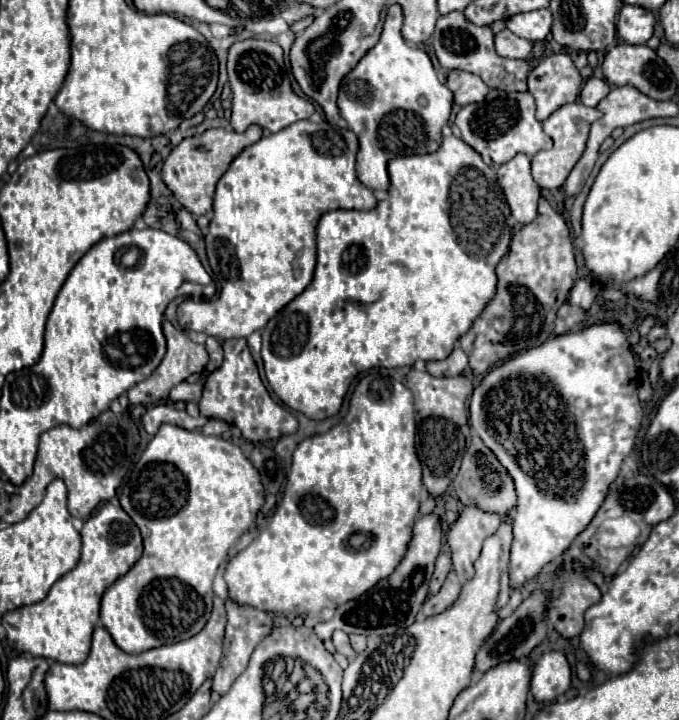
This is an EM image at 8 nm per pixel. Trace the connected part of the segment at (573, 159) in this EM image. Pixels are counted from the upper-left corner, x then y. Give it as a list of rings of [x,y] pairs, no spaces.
[[[571,102],[571,104],[563,104],[559,110],[555,110],[545,122],[543,122],[543,130],[545,134],[549,134],[553,138],[553,148],[551,150],[543,150],[539,154],[533,156],[531,166],[533,166],[533,180],[541,186],[541,188],[561,188],[565,178],[569,176],[571,168],[577,164],[577,160],[581,158],[583,150],[585,150],[585,142],[589,136],[589,128],[591,124],[601,118],[601,112],[597,108],[589,108],[581,102]]]

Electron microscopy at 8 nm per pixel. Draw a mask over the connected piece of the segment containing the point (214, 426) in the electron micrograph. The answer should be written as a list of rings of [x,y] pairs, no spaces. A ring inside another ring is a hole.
[[[207,420],[207,424],[201,428],[203,434],[215,434],[215,436],[221,436],[223,432],[227,432],[231,426],[223,420]]]

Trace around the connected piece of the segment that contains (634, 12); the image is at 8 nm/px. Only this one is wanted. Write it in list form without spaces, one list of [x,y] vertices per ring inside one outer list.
[[[625,4],[617,20],[617,36],[627,44],[645,44],[653,36],[655,16],[653,12]]]

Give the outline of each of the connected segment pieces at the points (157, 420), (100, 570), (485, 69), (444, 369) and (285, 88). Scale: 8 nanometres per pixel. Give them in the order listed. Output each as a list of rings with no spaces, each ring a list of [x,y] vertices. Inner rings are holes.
[[[159,404],[159,406],[153,406],[145,412],[143,416],[143,428],[149,436],[153,436],[153,432],[157,432],[157,428],[161,424],[175,424],[175,426],[181,426],[185,430],[197,430],[205,424],[205,418],[191,418],[187,412],[181,412],[177,408],[173,408],[171,404]]]
[[[117,498],[105,502],[83,524],[81,538],[83,548],[77,566],[51,586],[45,600],[3,614],[1,624],[7,630],[7,642],[15,650],[29,652],[41,658],[51,658],[61,664],[83,664],[87,660],[91,634],[99,620],[101,596],[141,558],[143,544],[137,524],[121,508]]]
[[[449,12],[437,20],[437,28],[433,34],[433,50],[435,56],[445,70],[467,70],[471,74],[481,76],[481,80],[495,90],[503,92],[527,92],[527,74],[531,70],[531,62],[539,60],[545,54],[545,42],[533,42],[531,56],[527,60],[511,60],[497,56],[493,48],[493,32],[489,26],[475,26],[465,18],[463,12]]]
[[[455,346],[455,350],[445,360],[425,362],[425,368],[431,376],[459,376],[467,368],[467,356],[459,346]]]
[[[257,38],[235,42],[229,48],[227,72],[233,92],[231,126],[235,132],[245,132],[251,124],[257,124],[269,132],[279,132],[297,120],[309,118],[315,112],[315,106],[309,100],[299,98],[293,92],[291,80],[285,72],[283,50],[277,42]]]

